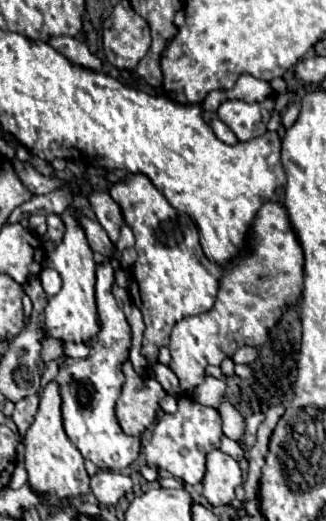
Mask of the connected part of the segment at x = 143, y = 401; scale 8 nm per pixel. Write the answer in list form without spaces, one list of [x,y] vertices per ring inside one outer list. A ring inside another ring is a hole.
[[[129,359],[121,368],[125,375],[125,385],[115,405],[115,415],[127,435],[139,437],[153,423],[165,391],[153,377],[137,375]]]

